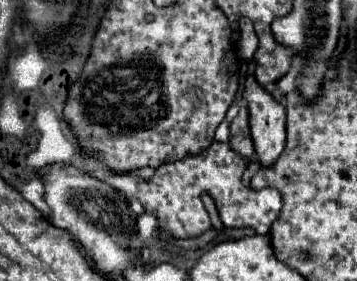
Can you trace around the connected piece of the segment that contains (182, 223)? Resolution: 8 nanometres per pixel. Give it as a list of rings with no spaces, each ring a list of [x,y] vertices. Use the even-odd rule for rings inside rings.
[[[213,142],[199,156],[191,156],[191,158],[183,158],[183,160],[159,166],[149,182],[147,180],[139,182],[139,192],[135,196],[141,202],[145,212],[157,216],[157,222],[159,222],[157,228],[169,232],[175,238],[195,238],[211,228],[209,214],[202,203],[202,195],[206,192],[215,200],[221,222],[227,228],[251,226],[255,228],[257,234],[269,234],[271,224],[261,224],[263,222],[263,192],[243,186],[241,176],[245,168],[247,168],[247,158],[241,158],[241,154],[233,152],[227,142]],[[191,192],[196,194],[195,215],[194,213],[191,215]]]

